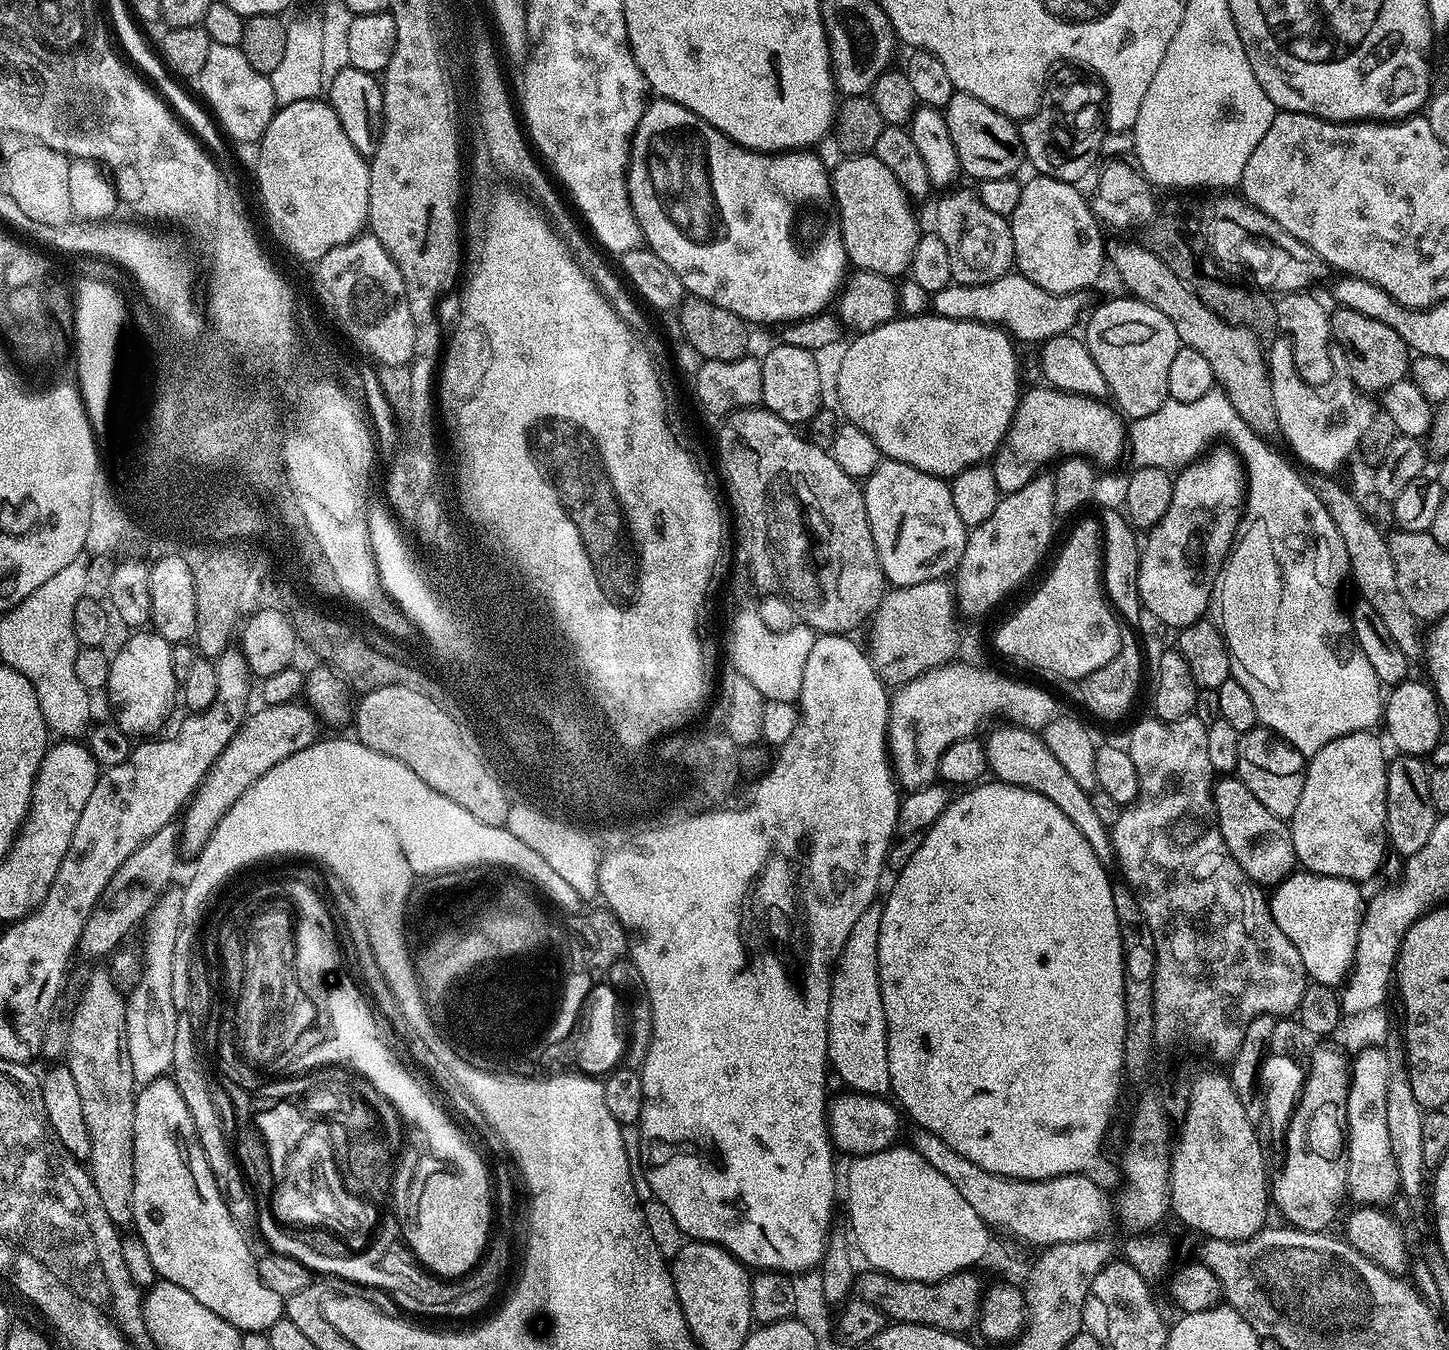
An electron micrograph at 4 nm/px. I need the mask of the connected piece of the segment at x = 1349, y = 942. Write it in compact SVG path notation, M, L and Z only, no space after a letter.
M1296 870L1285 876L1271 889L1270 907L1274 922L1278 926L1278 930L1282 930L1282 934L1286 934L1286 938L1290 938L1290 942L1294 942L1294 950L1298 950L1298 954L1302 958L1302 966L1317 984L1339 985L1351 969L1354 950L1358 942L1360 918L1366 907L1365 897L1360 897L1360 888L1359 883L1351 880L1320 876L1317 872L1307 870Z

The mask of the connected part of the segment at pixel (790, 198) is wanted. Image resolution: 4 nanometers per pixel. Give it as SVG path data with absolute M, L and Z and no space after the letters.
M656 98L651 101L645 107L642 118L638 122L635 134L632 135L632 150L630 153L630 159L628 162L628 197L632 203L632 209L634 214L638 218L640 223L640 234L643 243L647 247L651 248L654 254L658 254L658 258L662 258L662 262L666 262L666 266L670 266L670 270L674 270L674 274L678 274L678 278L684 284L685 293L702 298L706 302L710 302L714 306L722 306L722 310L730 310L734 314L738 314L749 325L755 326L755 324L762 324L764 322L778 322L777 324L787 323L789 320L801 320L807 316L816 316L819 312L825 311L829 307L828 303L833 303L834 297L837 295L838 289L841 287L842 281L845 279L846 271L849 267L848 255L844 253L844 242L840 238L840 229L832 220L828 217L828 208L830 212L830 172L824 164L815 156L815 151L812 150L797 150L795 152L777 152L775 154L770 152L751 152L748 148L743 148L740 144L735 144L728 136L724 136L714 126L710 126L702 118L698 118L698 114L694 114L690 110L686 110L682 106L678 106L674 102L665 100L663 98Z

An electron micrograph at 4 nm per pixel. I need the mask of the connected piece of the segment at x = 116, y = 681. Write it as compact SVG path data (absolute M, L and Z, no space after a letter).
M136 630L111 657L110 678L106 695L116 715L114 724L129 738L152 738L168 720L172 703L178 700L178 683L174 678L171 662L172 645L157 632Z

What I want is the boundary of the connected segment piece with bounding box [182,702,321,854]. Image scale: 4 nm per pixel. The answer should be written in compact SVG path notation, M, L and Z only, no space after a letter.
M307 703L269 704L260 706L255 712L256 709L245 719L238 734L234 734L224 753L212 763L212 768L183 815L182 844L192 854L199 854L204 849L218 822L258 777L266 774L278 762L298 754L298 750L306 750L315 744L321 735L320 724L316 721L317 713Z

